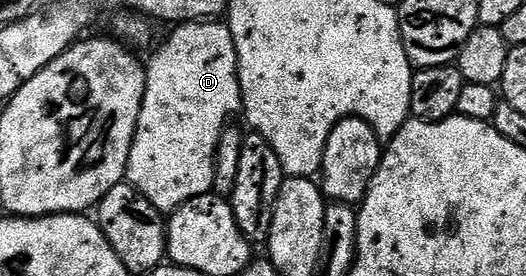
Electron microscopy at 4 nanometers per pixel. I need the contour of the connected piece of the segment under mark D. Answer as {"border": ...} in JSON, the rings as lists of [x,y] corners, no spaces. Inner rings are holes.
{"border":[[[220,20],[181,22],[173,30],[176,31],[160,47],[157,45],[151,51],[151,53],[153,52],[152,59],[147,59],[146,69],[144,71],[144,95],[142,96],[140,111],[138,112],[138,122],[132,140],[132,147],[128,153],[128,167],[126,169],[127,185],[133,186],[141,196],[146,200],[150,200],[150,204],[155,210],[161,212],[174,211],[192,198],[202,196],[213,189],[216,180],[216,146],[220,142],[220,135],[224,133],[226,127],[231,123],[228,121],[235,114],[237,117],[242,110],[240,105],[240,85],[238,84],[238,78],[236,76],[236,49],[234,48],[234,40],[230,36],[227,25]]]}

